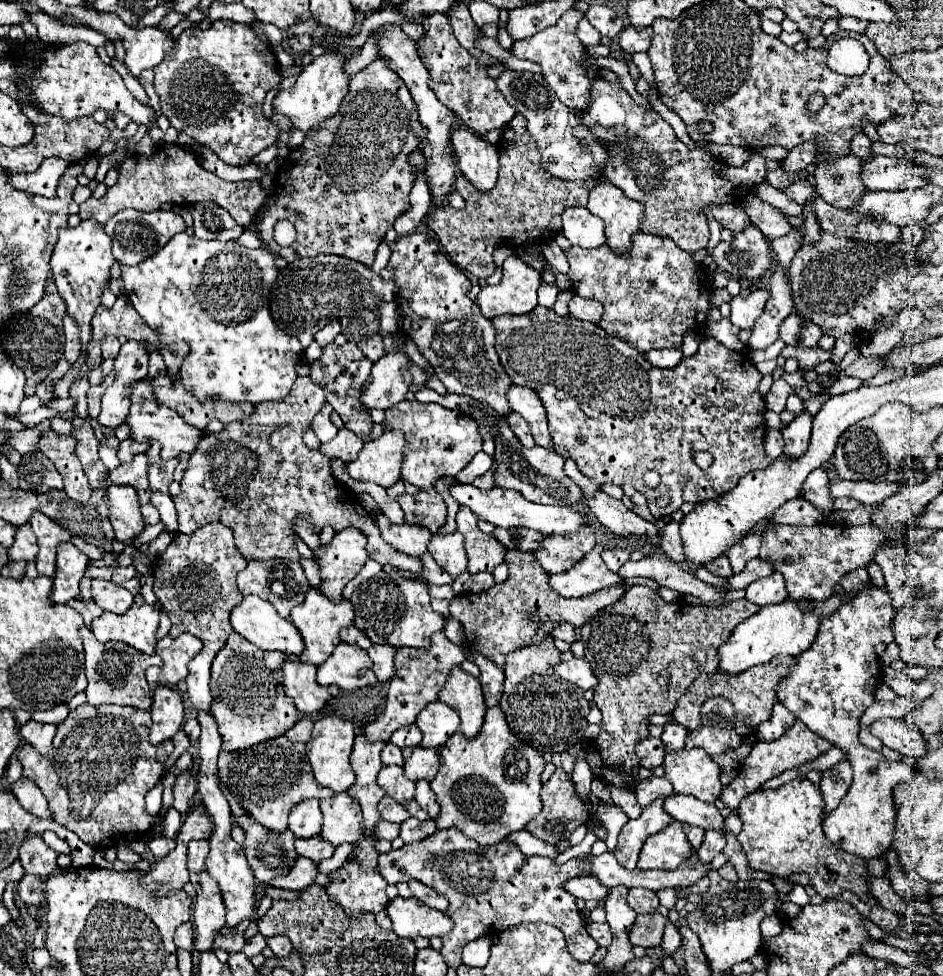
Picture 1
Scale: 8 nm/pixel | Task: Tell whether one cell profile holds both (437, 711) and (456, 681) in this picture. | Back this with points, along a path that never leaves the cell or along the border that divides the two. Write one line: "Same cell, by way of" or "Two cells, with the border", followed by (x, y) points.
Two cells, with the border (438, 699), (459, 713), (460, 726), (458, 731)

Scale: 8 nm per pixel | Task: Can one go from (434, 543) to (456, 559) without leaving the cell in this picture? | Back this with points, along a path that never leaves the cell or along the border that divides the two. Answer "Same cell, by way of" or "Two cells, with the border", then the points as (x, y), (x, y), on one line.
Same cell, by way of (448, 545)

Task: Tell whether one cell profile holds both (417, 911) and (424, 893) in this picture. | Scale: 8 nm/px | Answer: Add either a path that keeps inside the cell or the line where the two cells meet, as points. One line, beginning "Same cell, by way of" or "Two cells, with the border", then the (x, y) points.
Two cells, with the border (412, 897), (435, 910), (446, 913)

